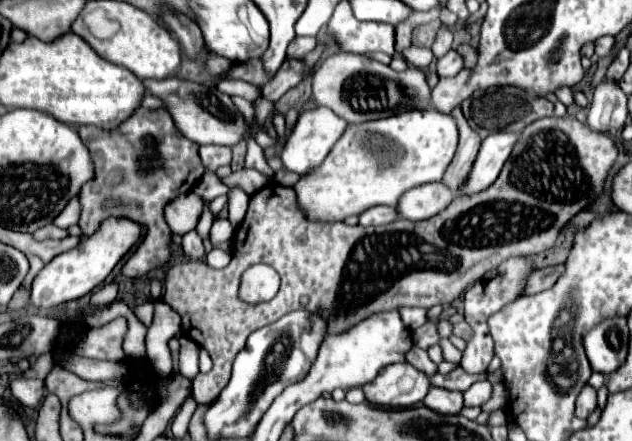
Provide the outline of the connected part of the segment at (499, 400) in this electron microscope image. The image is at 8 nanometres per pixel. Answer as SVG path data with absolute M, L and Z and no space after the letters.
M495 383L493 385L493 397L485 403L485 405L481 405L481 409L483 411L495 411L495 409L501 409L501 407L505 407L509 403L509 393L507 393L507 387L503 385L503 383Z

